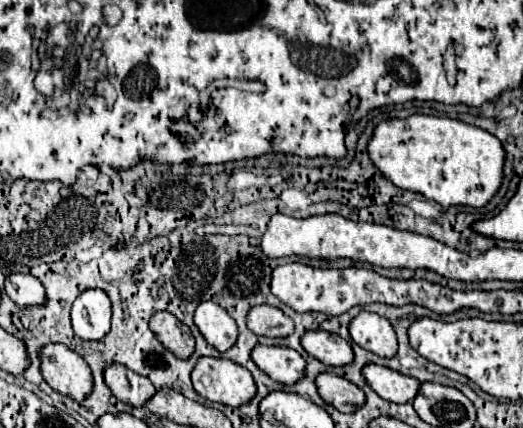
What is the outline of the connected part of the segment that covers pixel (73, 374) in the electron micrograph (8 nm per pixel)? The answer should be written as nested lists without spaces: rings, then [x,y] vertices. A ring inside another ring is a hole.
[[[47,344],[39,350],[41,374],[45,382],[55,390],[73,400],[83,400],[93,382],[91,370],[85,360],[69,350],[65,344]]]

